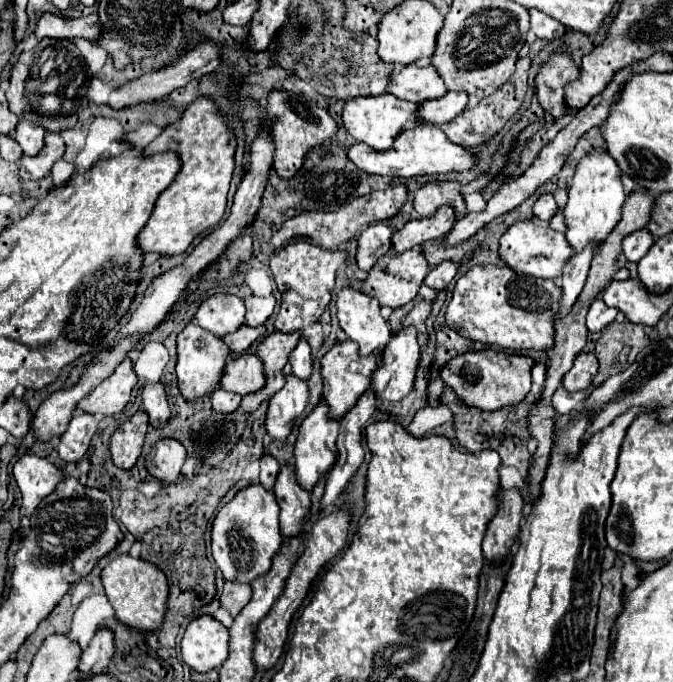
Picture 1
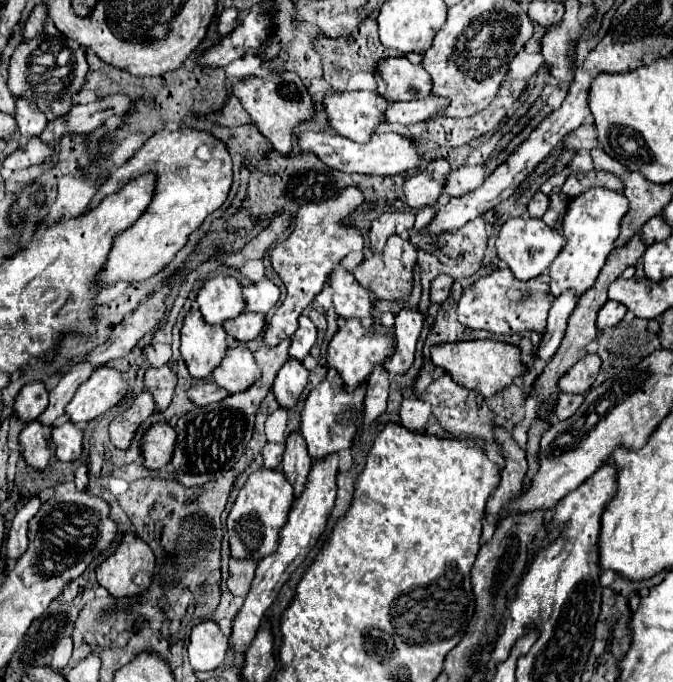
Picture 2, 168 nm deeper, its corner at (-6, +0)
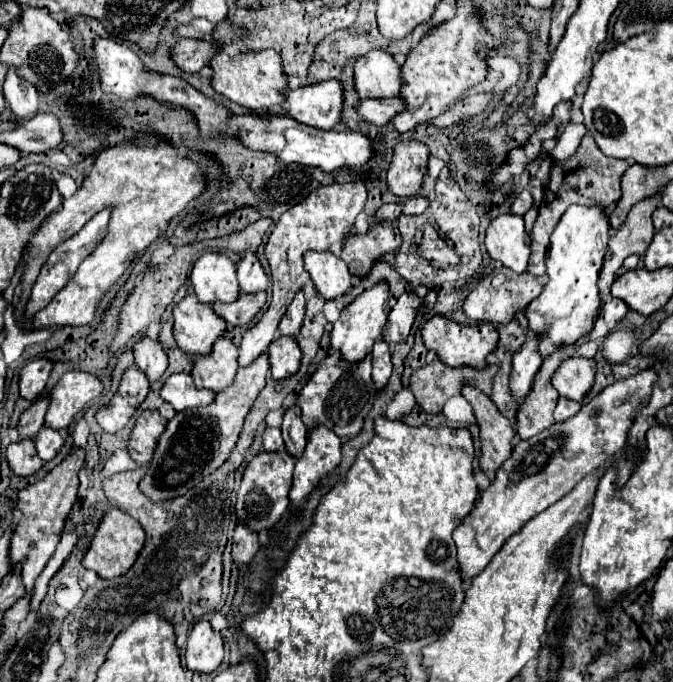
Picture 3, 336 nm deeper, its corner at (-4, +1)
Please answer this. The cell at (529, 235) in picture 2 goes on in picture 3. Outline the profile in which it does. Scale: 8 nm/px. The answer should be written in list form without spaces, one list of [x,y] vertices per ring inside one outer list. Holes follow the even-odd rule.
[[[502,214],[486,230],[486,250],[492,260],[502,262],[516,274],[524,274],[530,258],[530,232],[522,216]]]

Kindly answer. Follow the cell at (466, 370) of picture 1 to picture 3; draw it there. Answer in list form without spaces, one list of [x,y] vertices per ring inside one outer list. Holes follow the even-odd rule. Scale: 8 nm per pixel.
[[[434,316],[430,318],[424,328],[422,328],[422,340],[426,344],[428,350],[436,352],[438,358],[452,368],[460,368],[460,366],[470,366],[476,370],[486,370],[488,368],[488,356],[492,352],[496,352],[498,348],[498,330],[494,326],[488,324],[480,324],[480,326],[460,326],[444,316]]]

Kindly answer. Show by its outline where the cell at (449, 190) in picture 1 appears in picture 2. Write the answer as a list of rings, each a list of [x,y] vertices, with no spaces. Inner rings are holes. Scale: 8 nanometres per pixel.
[[[438,157],[430,161],[424,169],[418,169],[412,177],[404,181],[404,195],[406,203],[412,209],[422,209],[426,205],[438,203],[444,191],[444,181],[446,175],[450,173],[450,165],[446,159]]]

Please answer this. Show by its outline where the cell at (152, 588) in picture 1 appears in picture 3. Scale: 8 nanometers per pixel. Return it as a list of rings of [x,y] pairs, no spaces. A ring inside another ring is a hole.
[[[110,508],[104,514],[104,520],[98,526],[98,532],[94,534],[94,540],[90,544],[90,550],[86,552],[82,564],[88,570],[94,570],[100,578],[118,578],[124,576],[136,562],[138,554],[142,552],[146,542],[146,534],[142,526],[128,514],[124,514],[118,508]]]

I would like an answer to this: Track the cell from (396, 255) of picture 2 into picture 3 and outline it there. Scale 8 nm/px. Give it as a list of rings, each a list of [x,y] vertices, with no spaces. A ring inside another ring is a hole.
[[[390,222],[384,224],[372,224],[366,236],[348,236],[342,260],[348,264],[350,274],[364,280],[372,266],[382,260],[384,254],[392,254],[402,246],[402,236],[398,228],[394,228]]]

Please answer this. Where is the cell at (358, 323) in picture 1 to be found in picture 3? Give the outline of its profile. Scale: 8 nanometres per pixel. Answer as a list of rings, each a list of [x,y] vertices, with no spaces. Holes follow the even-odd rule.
[[[308,252],[304,268],[312,274],[312,282],[324,300],[338,300],[352,288],[348,266],[332,252]]]

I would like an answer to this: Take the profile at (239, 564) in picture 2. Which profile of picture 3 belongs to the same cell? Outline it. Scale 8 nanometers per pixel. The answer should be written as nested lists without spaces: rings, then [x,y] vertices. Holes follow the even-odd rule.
[[[236,526],[234,532],[234,542],[232,542],[232,560],[238,566],[246,566],[252,562],[252,558],[256,556],[260,544],[258,544],[258,536],[244,530],[244,526]]]

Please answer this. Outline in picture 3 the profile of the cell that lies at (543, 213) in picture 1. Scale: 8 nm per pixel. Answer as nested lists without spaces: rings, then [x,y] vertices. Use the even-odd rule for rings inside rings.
[[[522,190],[520,194],[518,194],[518,198],[514,200],[514,204],[512,204],[512,214],[518,214],[518,216],[524,216],[530,208],[532,208],[532,204],[534,204],[534,198],[532,198],[532,194],[530,194],[530,190]]]

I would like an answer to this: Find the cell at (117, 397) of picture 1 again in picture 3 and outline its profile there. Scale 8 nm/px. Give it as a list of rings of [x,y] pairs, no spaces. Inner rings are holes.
[[[66,372],[60,382],[50,392],[52,406],[46,414],[46,426],[54,430],[66,430],[74,416],[82,412],[84,404],[100,398],[104,394],[104,384],[98,376],[88,372]]]

